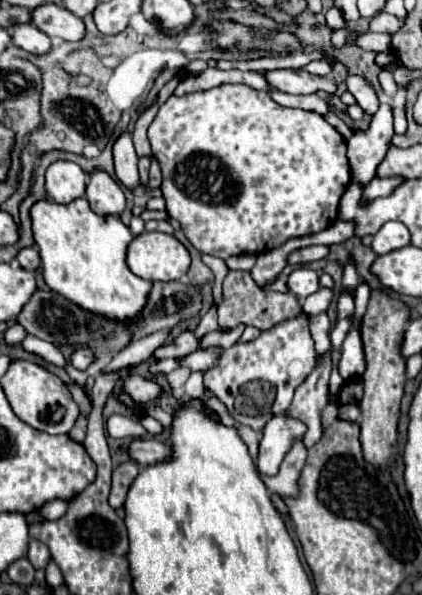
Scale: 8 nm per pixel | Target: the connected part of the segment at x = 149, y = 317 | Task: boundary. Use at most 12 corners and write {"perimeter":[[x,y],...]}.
{"perimeter":[[156,281],[138,317],[112,321],[46,289],[18,315],[56,347],[116,353],[200,311],[198,287]]}

